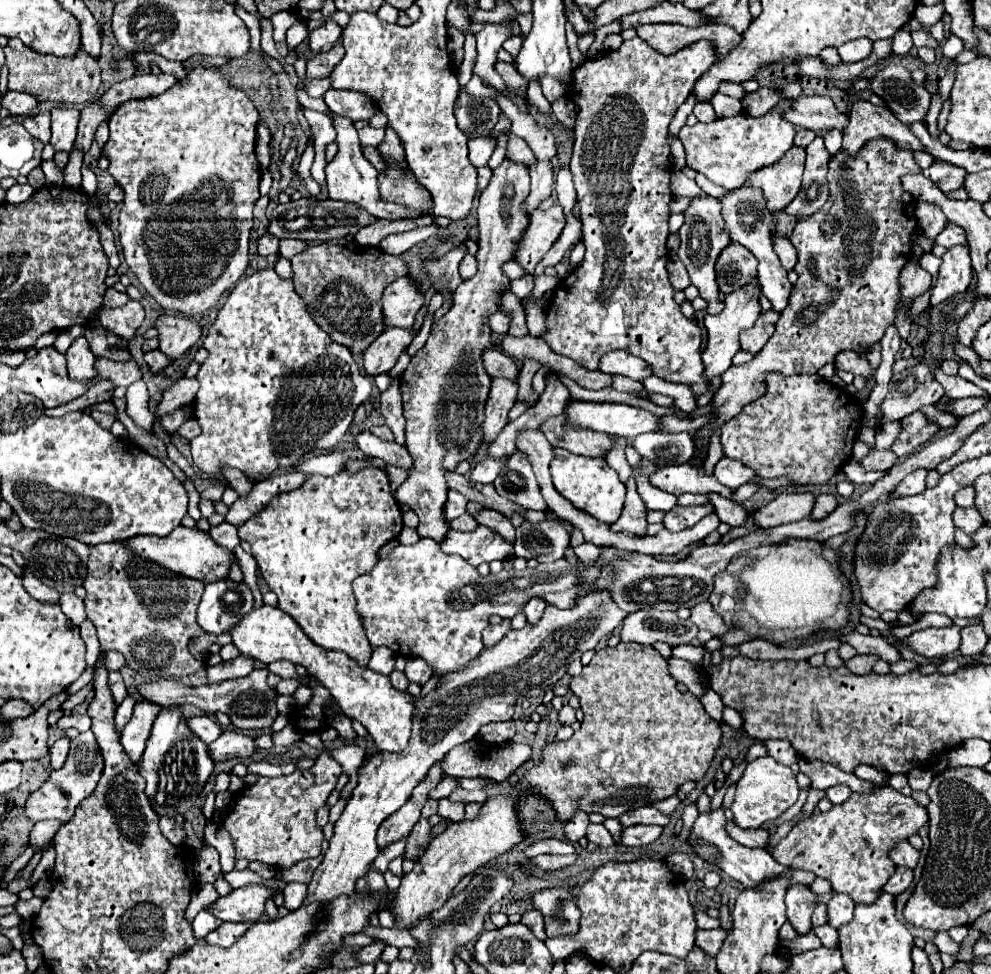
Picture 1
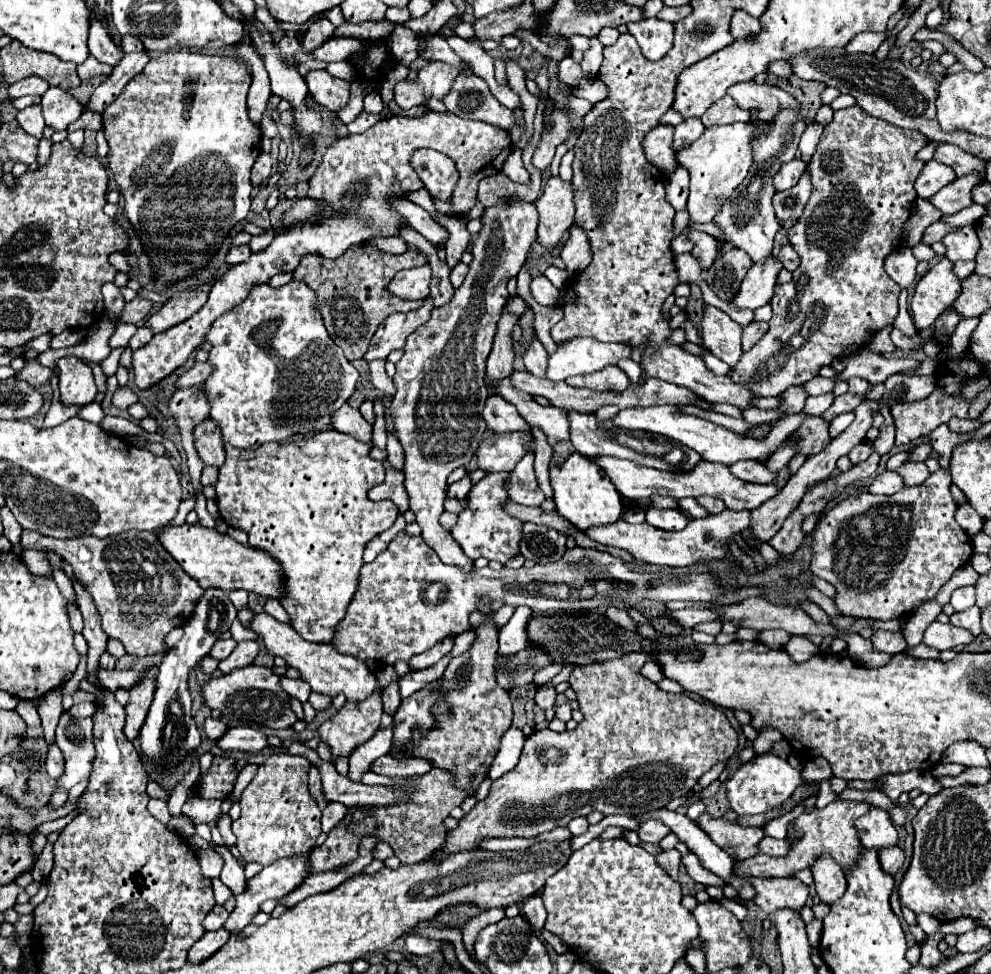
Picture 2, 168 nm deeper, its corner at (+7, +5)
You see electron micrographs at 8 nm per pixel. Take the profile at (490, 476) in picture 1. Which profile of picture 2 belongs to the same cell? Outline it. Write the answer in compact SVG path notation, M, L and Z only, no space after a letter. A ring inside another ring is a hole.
M491 435L477 449L477 465L485 473L511 471L525 455L525 435Z

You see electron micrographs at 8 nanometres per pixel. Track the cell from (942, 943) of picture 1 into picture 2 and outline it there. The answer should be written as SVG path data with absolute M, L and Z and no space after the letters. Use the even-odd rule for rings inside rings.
M917 915L917 925L919 925L927 935L933 935L933 933L941 927L941 923L935 921L935 919L929 917L929 915Z

